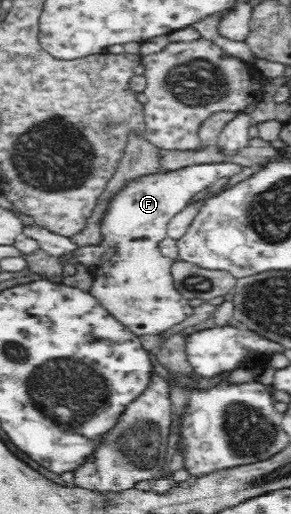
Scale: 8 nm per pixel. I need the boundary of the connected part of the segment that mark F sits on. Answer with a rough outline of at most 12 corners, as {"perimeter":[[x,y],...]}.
{"perimeter":[[206,162],[132,181],[98,246],[73,260],[89,293],[133,335],[194,307],[156,244],[190,197],[238,169]]}

